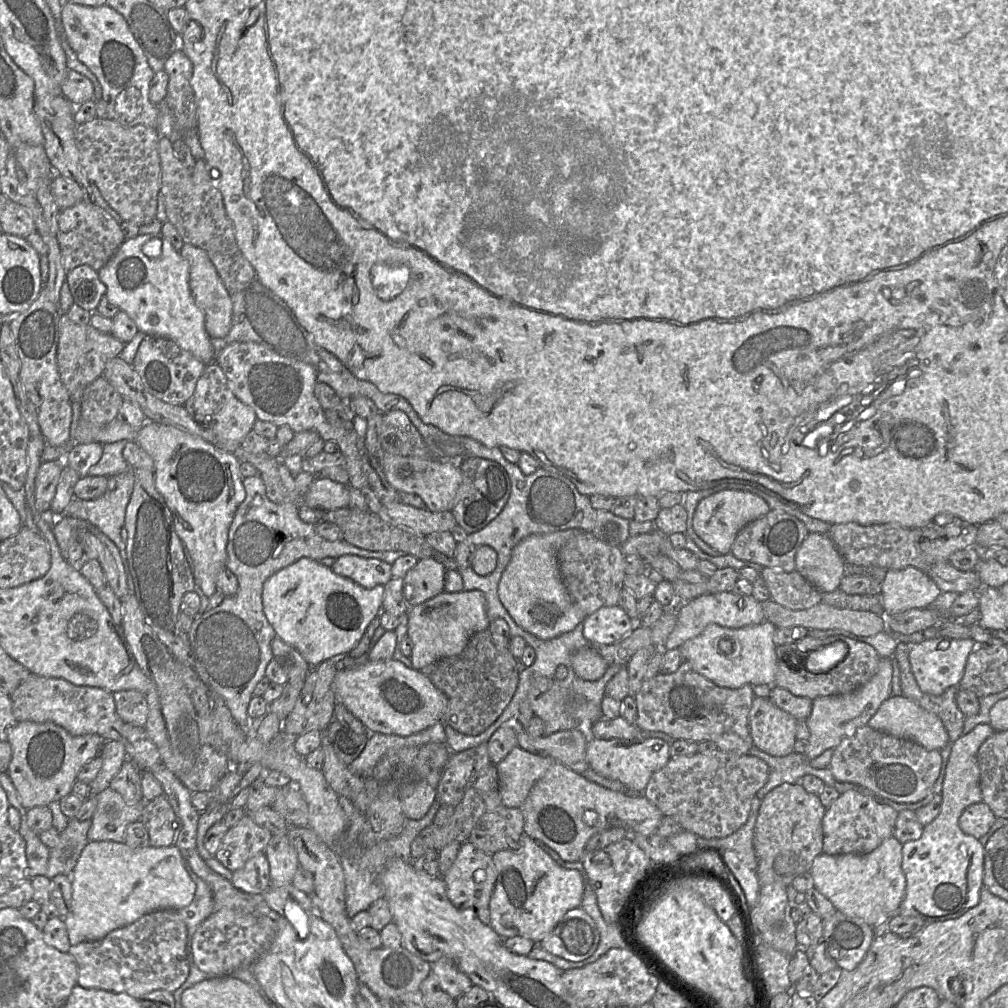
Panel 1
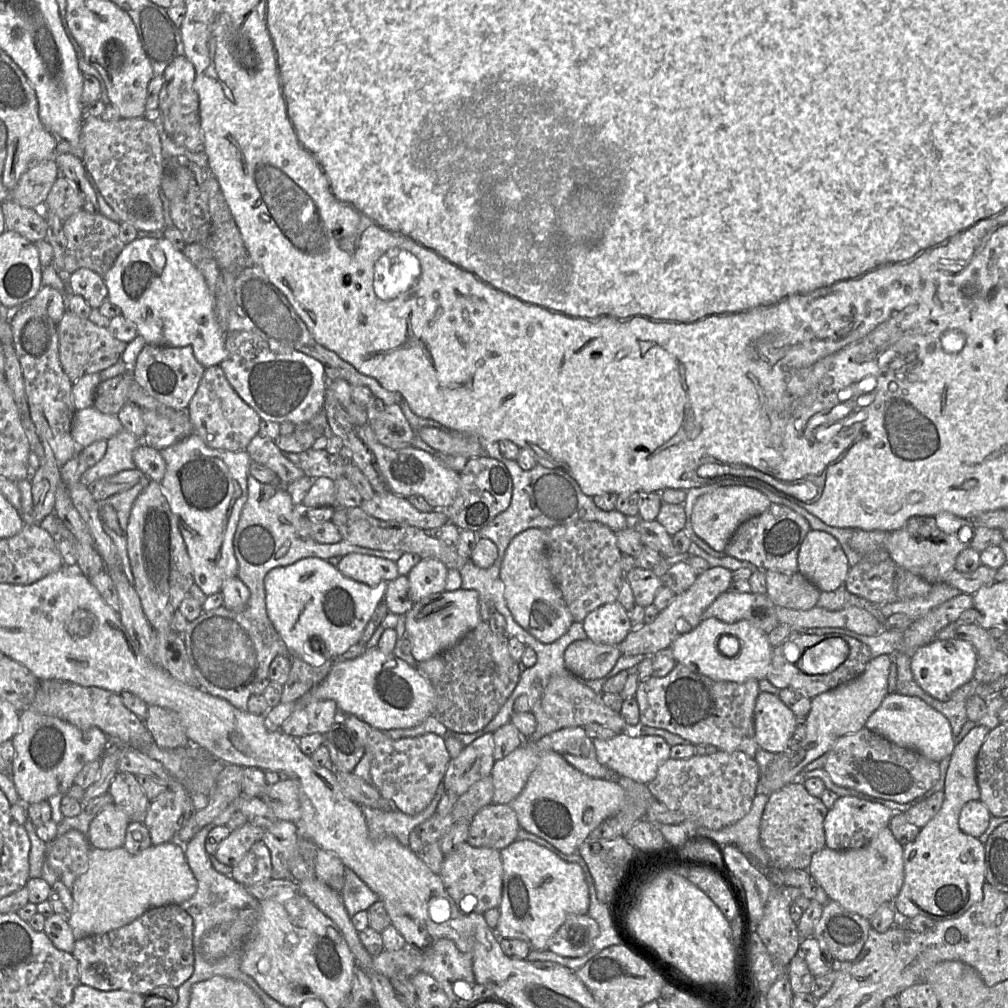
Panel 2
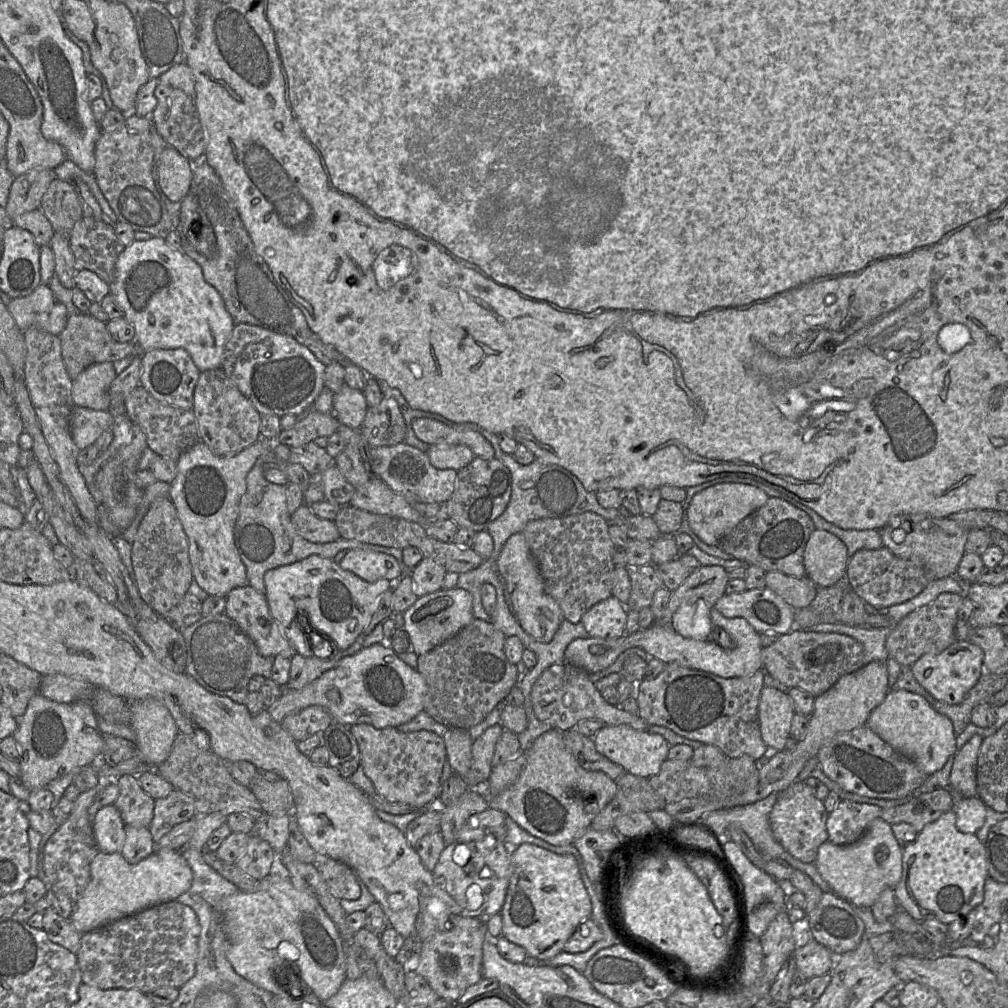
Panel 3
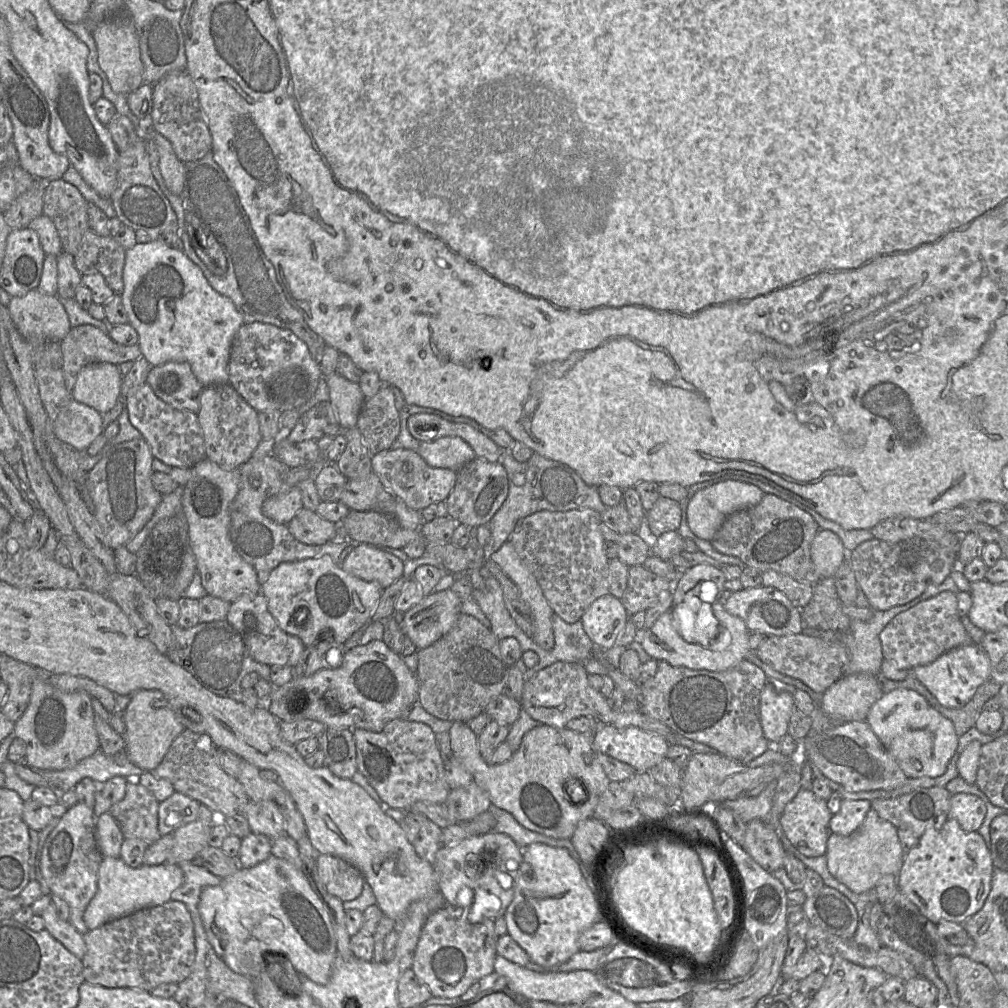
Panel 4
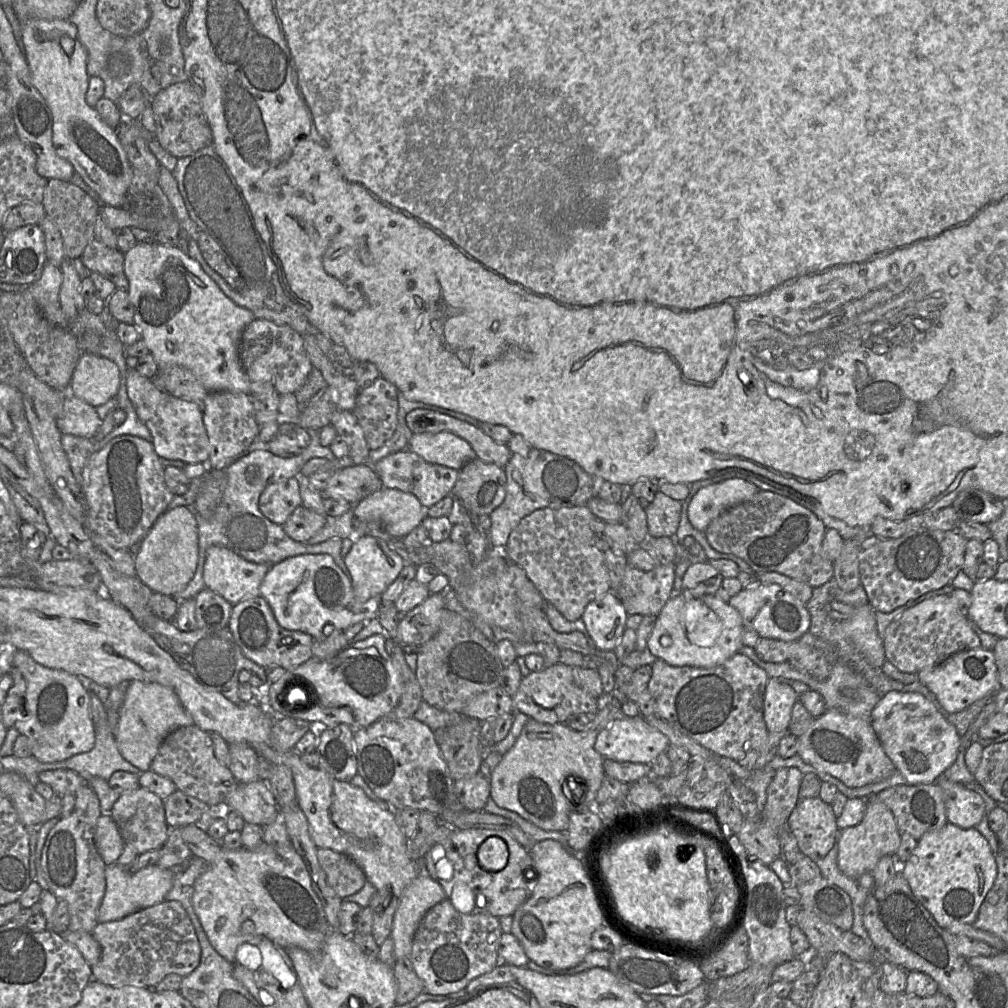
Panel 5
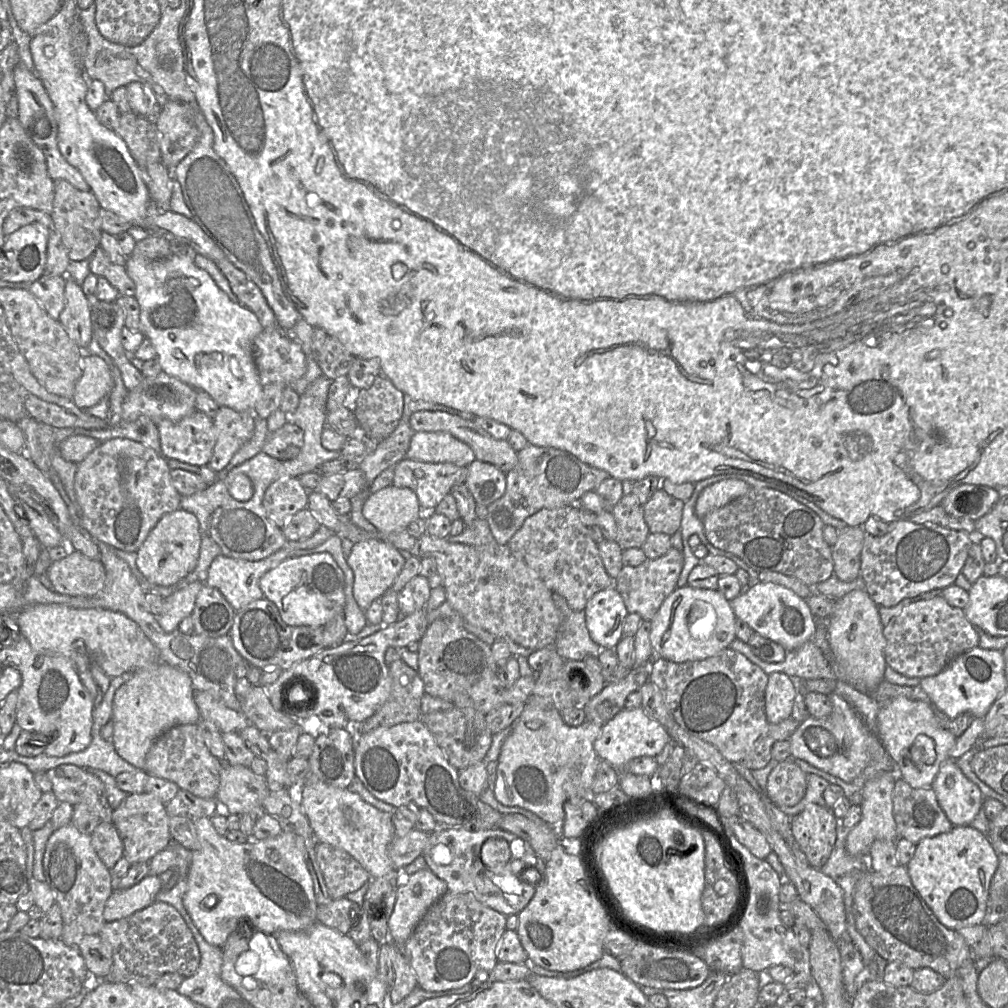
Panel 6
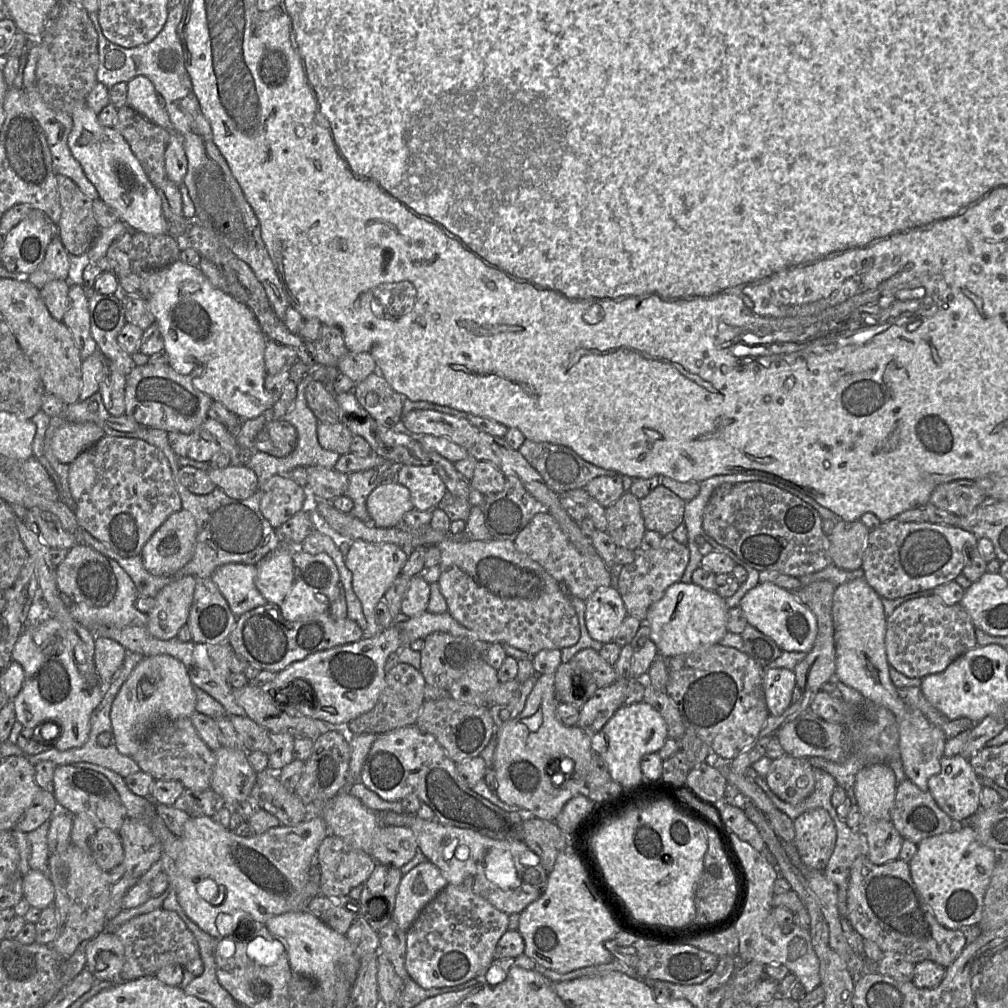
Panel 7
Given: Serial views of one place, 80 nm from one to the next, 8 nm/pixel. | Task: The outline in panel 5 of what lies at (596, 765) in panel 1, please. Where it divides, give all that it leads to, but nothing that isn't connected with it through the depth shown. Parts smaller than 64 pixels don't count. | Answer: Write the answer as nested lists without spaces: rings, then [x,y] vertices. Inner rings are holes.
[[[639,715],[615,719],[598,734],[594,748],[604,759],[650,765],[669,745],[668,737]]]

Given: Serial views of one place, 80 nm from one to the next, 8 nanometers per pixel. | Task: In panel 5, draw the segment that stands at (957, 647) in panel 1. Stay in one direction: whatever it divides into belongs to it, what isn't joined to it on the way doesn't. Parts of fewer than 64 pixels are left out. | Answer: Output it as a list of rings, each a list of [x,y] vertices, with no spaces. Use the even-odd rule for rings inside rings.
[[[981,646],[957,652],[933,668],[919,671],[917,677],[935,695],[947,714],[960,712],[979,699],[994,696],[1002,688],[994,654]]]

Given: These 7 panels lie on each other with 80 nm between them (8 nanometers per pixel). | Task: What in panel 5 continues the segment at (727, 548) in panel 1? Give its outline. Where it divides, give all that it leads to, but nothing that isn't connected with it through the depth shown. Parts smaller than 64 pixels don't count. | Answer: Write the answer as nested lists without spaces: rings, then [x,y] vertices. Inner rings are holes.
[[[740,478],[703,487],[689,504],[689,521],[694,528],[705,532],[710,522],[724,510],[750,499],[759,490],[754,484]]]

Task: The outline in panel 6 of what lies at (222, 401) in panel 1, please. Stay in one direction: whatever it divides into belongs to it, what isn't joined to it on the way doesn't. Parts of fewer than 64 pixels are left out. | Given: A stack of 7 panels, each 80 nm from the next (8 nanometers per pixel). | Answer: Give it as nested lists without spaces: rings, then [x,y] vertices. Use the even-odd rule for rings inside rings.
[[[221,406],[213,418],[217,440],[213,455],[207,466],[218,473],[230,462],[237,451],[253,436],[255,413],[236,411]]]

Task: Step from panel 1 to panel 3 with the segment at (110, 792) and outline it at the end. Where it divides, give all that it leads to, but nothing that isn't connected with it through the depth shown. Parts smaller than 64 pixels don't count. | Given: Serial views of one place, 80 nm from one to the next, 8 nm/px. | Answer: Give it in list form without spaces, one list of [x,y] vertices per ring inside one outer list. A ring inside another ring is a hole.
[[[114,804],[97,811],[93,818],[92,829],[99,851],[121,853],[125,841],[125,823]]]

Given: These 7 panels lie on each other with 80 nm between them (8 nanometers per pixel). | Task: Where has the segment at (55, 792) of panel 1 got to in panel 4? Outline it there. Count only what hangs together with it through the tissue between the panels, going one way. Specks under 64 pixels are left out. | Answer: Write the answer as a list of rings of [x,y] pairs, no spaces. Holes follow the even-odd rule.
[[[38,670],[28,706],[15,722],[13,734],[25,743],[25,765],[39,770],[60,771],[96,753],[100,750],[100,744],[91,697],[83,691],[66,693],[56,689],[48,682],[48,675]]]

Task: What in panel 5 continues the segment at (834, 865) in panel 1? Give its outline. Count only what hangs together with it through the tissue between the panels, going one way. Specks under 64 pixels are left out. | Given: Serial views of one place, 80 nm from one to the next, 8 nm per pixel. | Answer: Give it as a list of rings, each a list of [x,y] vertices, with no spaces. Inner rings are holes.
[[[864,800],[867,800],[867,808],[862,821],[856,826],[842,829],[837,838],[838,867],[843,874],[851,878],[872,873],[883,856],[896,855],[901,841],[901,832],[891,810],[880,800]]]

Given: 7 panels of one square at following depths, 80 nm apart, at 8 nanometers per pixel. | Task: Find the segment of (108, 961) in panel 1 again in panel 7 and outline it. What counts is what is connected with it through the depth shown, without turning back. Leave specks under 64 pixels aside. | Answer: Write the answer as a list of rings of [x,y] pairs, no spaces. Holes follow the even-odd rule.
[[[163,908],[135,917],[120,926],[115,935],[124,946],[124,964],[119,979],[132,981],[145,976],[155,976],[164,966],[178,964],[194,977],[203,973],[198,945],[181,918]]]

